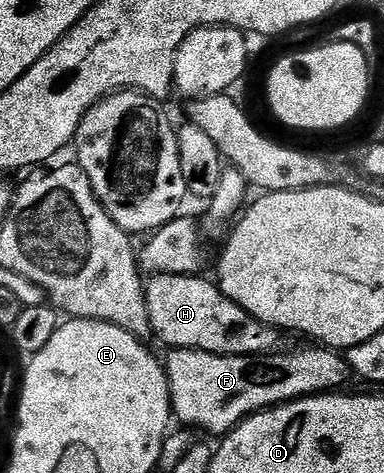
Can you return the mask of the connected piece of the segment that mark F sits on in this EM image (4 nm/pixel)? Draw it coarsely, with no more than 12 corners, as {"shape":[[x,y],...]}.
{"shape":[[322,344],[225,356],[172,349],[171,409],[226,435],[258,410],[338,391]]}

